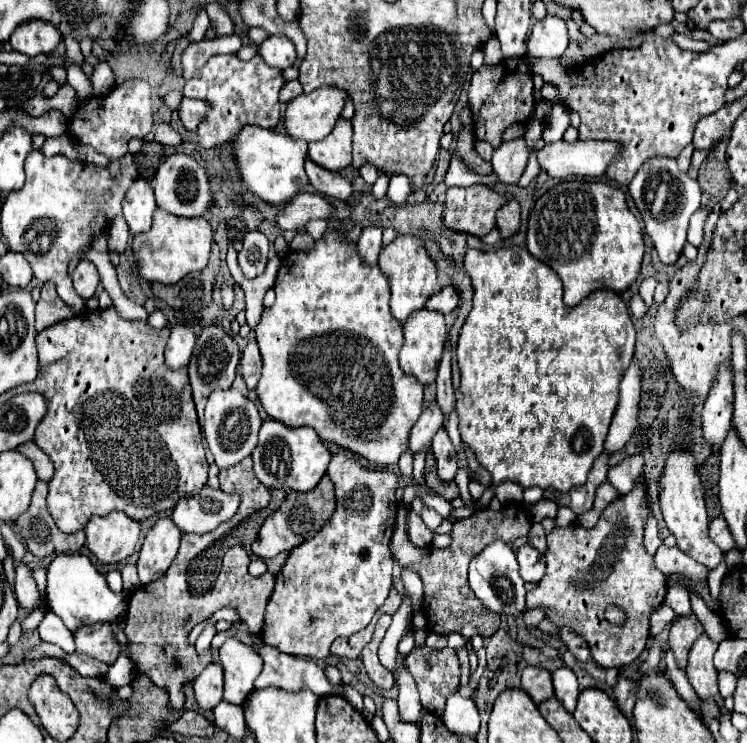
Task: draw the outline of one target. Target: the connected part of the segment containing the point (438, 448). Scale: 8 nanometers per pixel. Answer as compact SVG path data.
M438 430L434 440L432 440L432 452L434 452L434 458L436 458L436 468L438 468L438 474L440 474L440 480L442 482L452 482L456 472L458 472L458 458L456 458L456 452L454 452L454 446L446 434L446 430Z

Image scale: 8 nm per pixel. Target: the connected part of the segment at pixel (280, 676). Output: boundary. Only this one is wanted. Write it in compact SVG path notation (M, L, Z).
M256 638L256 644L252 646L254 652L264 660L264 668L260 672L260 676L256 678L254 686L256 688L270 688L270 686L276 686L276 688L282 688L282 690L288 690L288 692L300 692L304 688L312 690L316 696L328 696L328 694L344 694L344 688L346 684L340 682L340 684L332 684L326 676L324 676L324 670L310 658L296 658L294 654L284 654L282 650L276 650L274 646L268 646L262 638Z

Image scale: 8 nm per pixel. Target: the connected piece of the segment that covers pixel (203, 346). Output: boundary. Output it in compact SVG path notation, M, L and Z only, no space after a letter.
M210 326L210 328L206 328L198 336L196 346L194 346L194 354L192 354L190 364L188 364L188 374L190 374L190 384L192 384L192 392L194 392L194 402L196 402L198 416L204 414L206 398L208 398L208 394L212 390L228 390L232 386L232 380L236 376L238 360L240 360L238 344L220 326Z

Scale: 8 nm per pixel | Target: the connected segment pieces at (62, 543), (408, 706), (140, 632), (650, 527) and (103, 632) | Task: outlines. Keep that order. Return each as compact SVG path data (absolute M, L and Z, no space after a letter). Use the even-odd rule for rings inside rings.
M38 480L30 508L14 522L16 532L24 538L28 550L36 558L44 558L50 554L74 554L84 546L84 530L64 534L52 520L52 516L46 512L46 492L48 484Z
M402 666L402 670L398 672L398 686L400 686L400 696L398 696L398 710L400 710L400 718L404 722L418 722L420 714L422 714L422 706L418 700L418 690L416 684L412 680L412 676L408 674L406 666Z
M264 484L248 486L252 492L250 502L242 502L238 512L222 522L216 530L208 534L184 534L180 542L180 550L166 570L166 574L146 586L140 586L128 596L128 614L126 614L126 628L124 634L130 640L130 658L138 666L138 672L152 678L154 684L166 688L170 692L172 702L182 708L184 694L182 684L192 682L198 672L208 664L204 656L196 656L196 652L188 646L186 636L188 632L214 614L224 606L232 606L244 623L252 632L258 634L264 624L264 608L268 598L274 590L274 574L264 572L262 578L254 578L248 574L248 554L242 548L232 548L230 552L214 552L214 546L232 532L244 518L268 506L270 492Z
M652 512L648 516L648 522L646 522L646 536L644 536L644 546L650 554L654 554L660 546L660 536L658 536L658 528L656 528L656 520L652 518Z
M106 622L82 626L80 630L76 630L74 644L76 644L78 652L84 652L84 654L88 654L100 662L108 662L108 664L112 664L120 654L118 640L116 640L110 624L106 624Z

